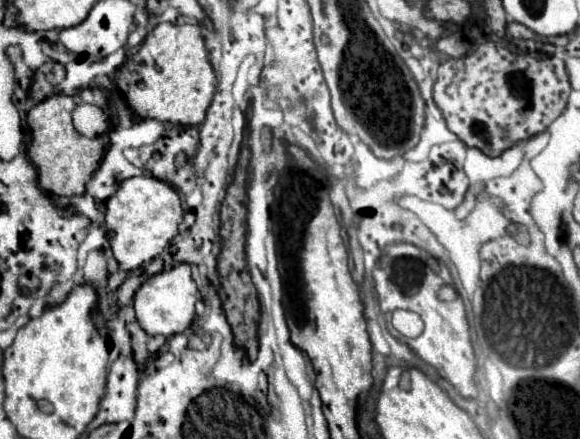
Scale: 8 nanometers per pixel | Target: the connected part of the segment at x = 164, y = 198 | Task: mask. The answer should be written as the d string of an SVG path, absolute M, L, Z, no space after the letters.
M152 175L132 177L120 183L116 193L106 201L104 227L116 235L110 239L110 249L118 267L122 271L132 271L144 261L154 259L164 251L164 247L178 235L178 225L182 221L182 201L180 193L168 183L154 179Z

